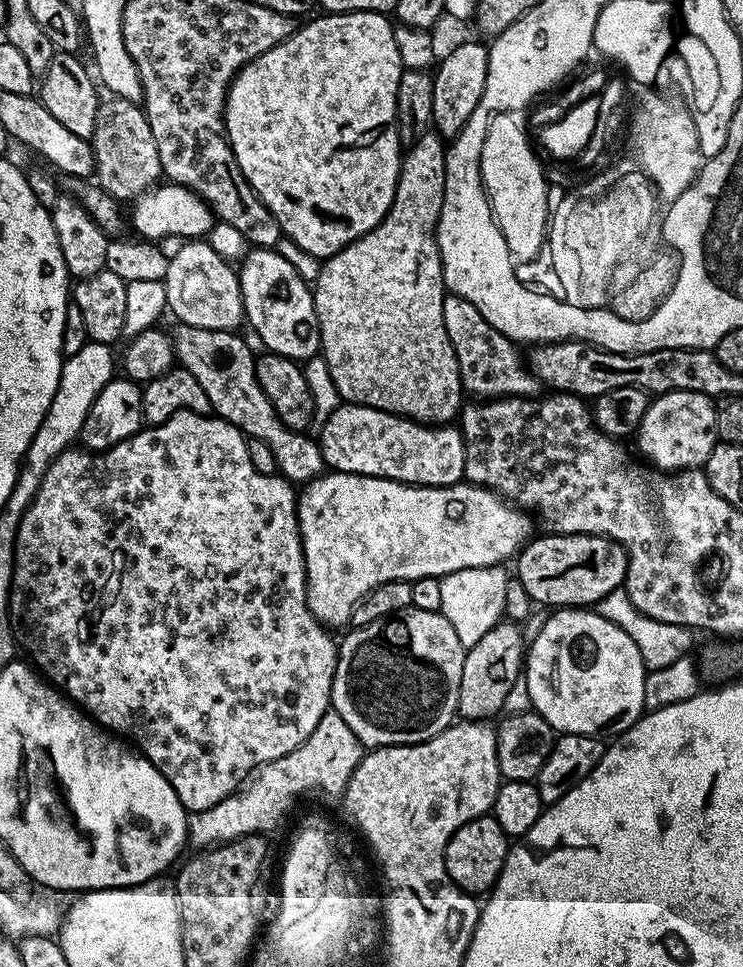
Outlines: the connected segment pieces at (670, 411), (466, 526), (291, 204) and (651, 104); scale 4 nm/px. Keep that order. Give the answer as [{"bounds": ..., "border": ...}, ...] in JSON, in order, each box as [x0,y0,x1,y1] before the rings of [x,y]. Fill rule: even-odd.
[{"bounds":[634,392,718,470],"border":[[[665,392],[649,403],[634,441],[648,455],[647,463],[660,470],[699,469],[708,460],[710,450],[718,442],[711,396],[693,392]]]},{"bounds":[296,470,533,630],"border":[[[335,470],[325,471],[317,476],[316,479],[307,481],[299,489],[296,501],[296,517],[300,523],[300,537],[304,543],[308,609],[312,611],[316,621],[332,630],[340,627],[340,629],[343,629],[351,621],[354,606],[360,604],[360,599],[386,582],[394,582],[395,580],[411,582],[427,576],[441,578],[450,575],[452,571],[466,570],[470,567],[503,565],[507,562],[506,560],[509,559],[508,561],[511,561],[519,553],[520,549],[524,547],[529,537],[533,535],[533,521],[521,509],[509,504],[503,496],[497,496],[489,488],[480,488],[476,484],[467,482],[448,484],[444,488],[425,488],[419,484],[400,484],[397,480],[387,480],[381,476],[359,476],[353,472],[337,472]]]},{"bounds":[224,12,402,262],"border":[[[383,12],[320,14],[317,20],[312,20],[301,28],[299,25],[281,44],[266,50],[266,54],[262,54],[257,60],[251,60],[237,72],[236,77],[232,79],[232,85],[228,87],[228,97],[224,103],[224,134],[238,162],[238,170],[242,170],[246,182],[256,191],[256,197],[268,207],[270,214],[274,214],[281,233],[300,248],[305,257],[315,258],[320,262],[338,254],[338,250],[374,230],[374,226],[382,222],[382,218],[391,210],[394,202],[402,159],[400,133],[395,126],[396,99],[402,65],[398,58],[398,46],[394,42],[394,24],[388,19]]]},{"bounds":[628,91,704,201],"border":[[[656,91],[642,102],[636,124],[628,126],[628,134],[628,146],[633,159],[652,180],[657,195],[663,201],[676,200],[696,180],[704,159],[700,154],[698,132],[694,127],[691,109],[685,103],[683,105],[678,100],[668,99]]]}]

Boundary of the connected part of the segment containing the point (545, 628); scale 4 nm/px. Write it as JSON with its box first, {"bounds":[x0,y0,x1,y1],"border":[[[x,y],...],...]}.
{"bounds":[522,606,646,737],"border":[[[573,606],[561,608],[551,614],[553,616],[541,626],[540,633],[533,640],[531,637],[530,643],[526,648],[526,663],[522,673],[522,684],[523,687],[528,687],[528,696],[532,699],[531,707],[539,716],[546,718],[546,722],[552,727],[552,731],[557,734],[586,734],[587,736],[603,737],[605,735],[604,732],[612,732],[611,734],[624,732],[631,724],[636,723],[646,711],[644,707],[644,677],[646,669],[642,662],[642,654],[638,654],[638,646],[634,646],[633,640],[630,639],[630,634],[626,634],[626,630],[614,626],[614,622],[602,618],[595,610],[585,610],[583,607]]]}

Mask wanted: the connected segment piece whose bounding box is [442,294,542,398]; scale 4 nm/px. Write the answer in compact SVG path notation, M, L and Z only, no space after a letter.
M445 295L442 322L446 326L446 334L450 334L450 346L454 346L454 354L458 358L460 387L465 393L473 392L476 398L536 398L541 395L541 382L528 367L521 349L513 340L506 338L506 334L490 326L490 322L478 314L474 302L466 302L466 298L461 296Z

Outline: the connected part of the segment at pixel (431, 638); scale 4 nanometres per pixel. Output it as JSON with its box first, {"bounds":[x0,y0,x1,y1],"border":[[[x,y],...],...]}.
{"bounds":[330,608,466,749],"border":[[[403,608],[393,616],[370,622],[370,626],[352,628],[344,634],[344,641],[339,641],[336,654],[330,708],[342,714],[342,722],[354,730],[365,749],[421,744],[453,723],[457,715],[458,686],[462,686],[462,662],[466,649],[458,640],[454,626],[440,611]]]}

